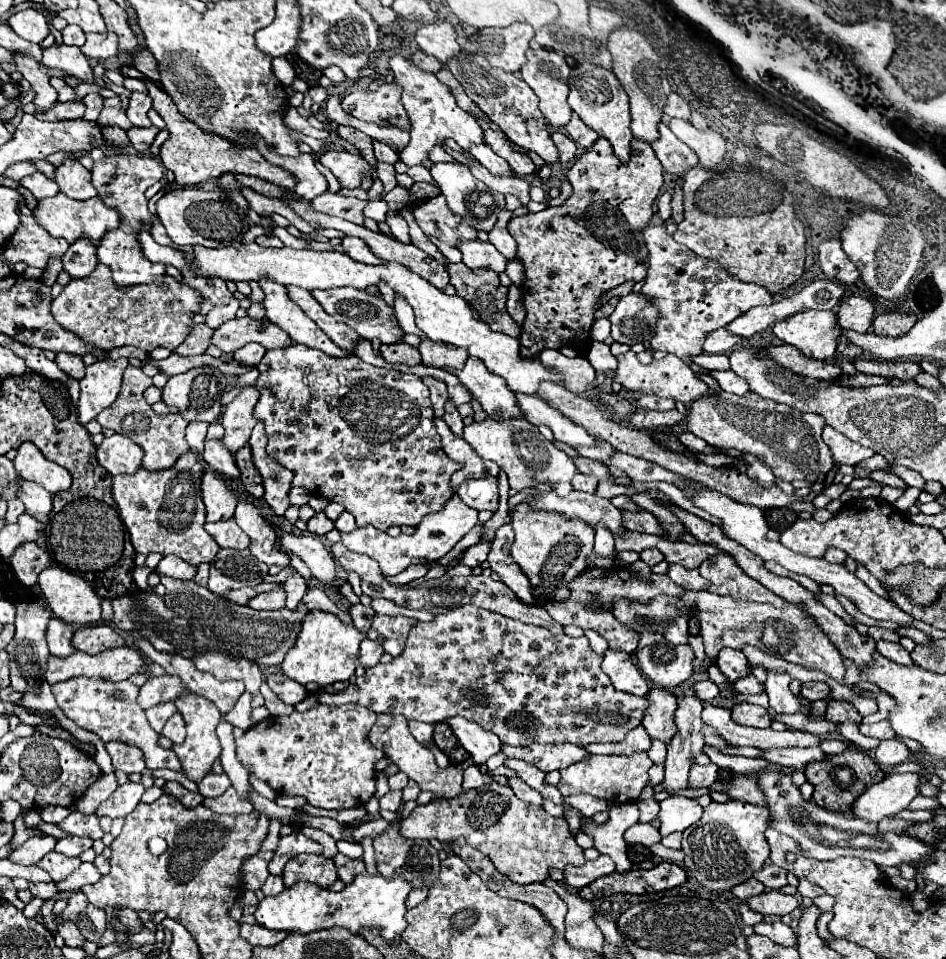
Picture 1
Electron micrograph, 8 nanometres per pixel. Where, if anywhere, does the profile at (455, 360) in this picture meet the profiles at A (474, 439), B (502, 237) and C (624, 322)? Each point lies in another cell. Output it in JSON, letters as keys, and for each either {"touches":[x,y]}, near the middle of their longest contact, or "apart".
{"A":"apart","B":"apart","C":"apart"}

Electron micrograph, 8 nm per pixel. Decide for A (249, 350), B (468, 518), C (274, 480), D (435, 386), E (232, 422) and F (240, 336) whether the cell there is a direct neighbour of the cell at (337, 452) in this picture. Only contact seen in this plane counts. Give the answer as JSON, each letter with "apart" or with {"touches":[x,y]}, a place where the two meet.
{"A":{"touches":[261,358]},"B":{"touches":[434,512]},"C":{"touches":[275,458]},"D":{"touches":[429,395]},"E":{"touches":[256,403]},"F":{"touches":[279,348]}}

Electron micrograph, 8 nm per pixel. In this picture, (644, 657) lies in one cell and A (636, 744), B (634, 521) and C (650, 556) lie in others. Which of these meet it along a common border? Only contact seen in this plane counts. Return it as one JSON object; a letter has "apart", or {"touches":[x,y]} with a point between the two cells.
{"A":"apart","B":"apart","C":"apart"}

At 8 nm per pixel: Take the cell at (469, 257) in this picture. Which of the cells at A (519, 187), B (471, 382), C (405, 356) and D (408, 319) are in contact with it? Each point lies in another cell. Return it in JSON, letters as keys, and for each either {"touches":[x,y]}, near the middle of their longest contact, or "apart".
{"A":"apart","B":"apart","C":"apart","D":"apart"}

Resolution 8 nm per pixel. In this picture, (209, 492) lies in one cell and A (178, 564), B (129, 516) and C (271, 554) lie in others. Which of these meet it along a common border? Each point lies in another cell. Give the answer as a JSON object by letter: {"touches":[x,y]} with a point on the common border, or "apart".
{"A":"apart","B":{"touches":[201,495]},"C":{"touches":[235,508]}}

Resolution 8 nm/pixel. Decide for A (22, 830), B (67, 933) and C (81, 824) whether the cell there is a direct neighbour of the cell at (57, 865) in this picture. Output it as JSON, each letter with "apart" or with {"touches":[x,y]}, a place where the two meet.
{"A":"apart","B":"apart","C":"apart"}

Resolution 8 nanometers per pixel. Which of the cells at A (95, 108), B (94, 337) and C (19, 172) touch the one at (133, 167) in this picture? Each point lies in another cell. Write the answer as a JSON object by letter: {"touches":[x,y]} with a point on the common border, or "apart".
{"A":"apart","B":{"touches":[128,285]},"C":"apart"}

